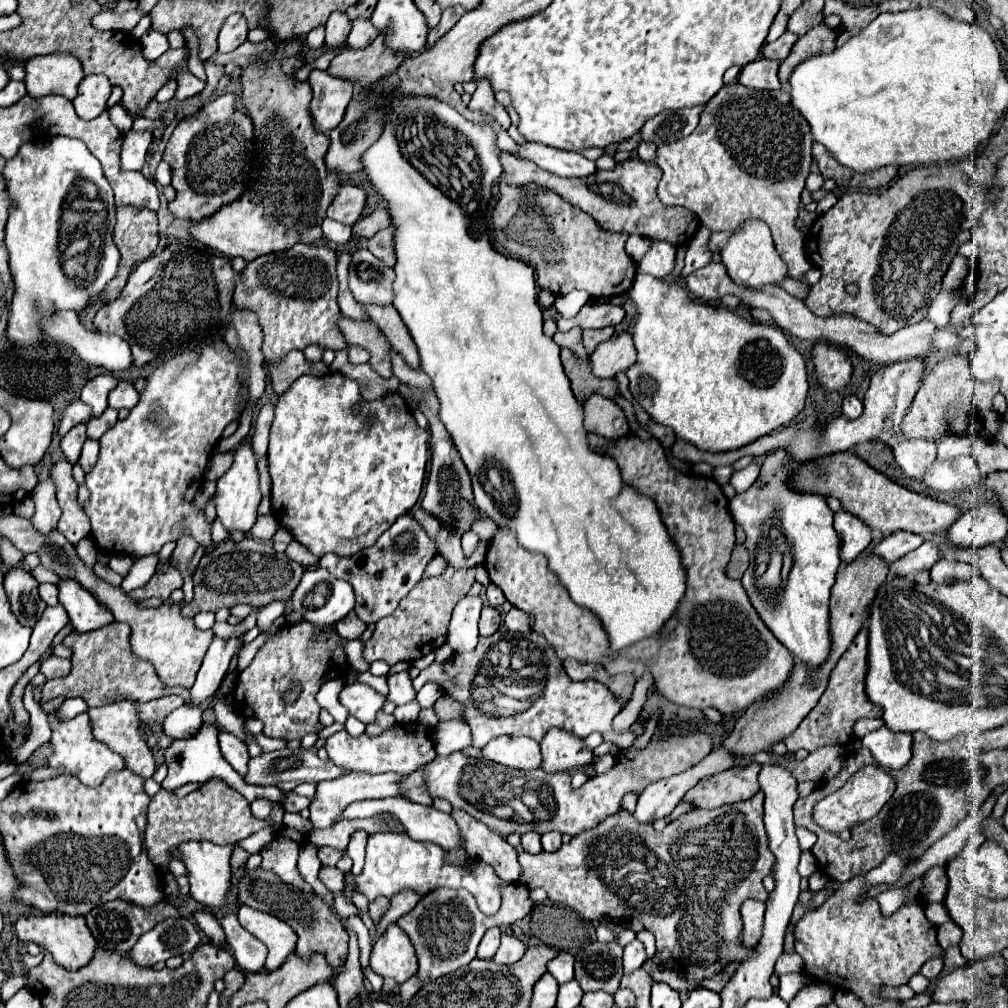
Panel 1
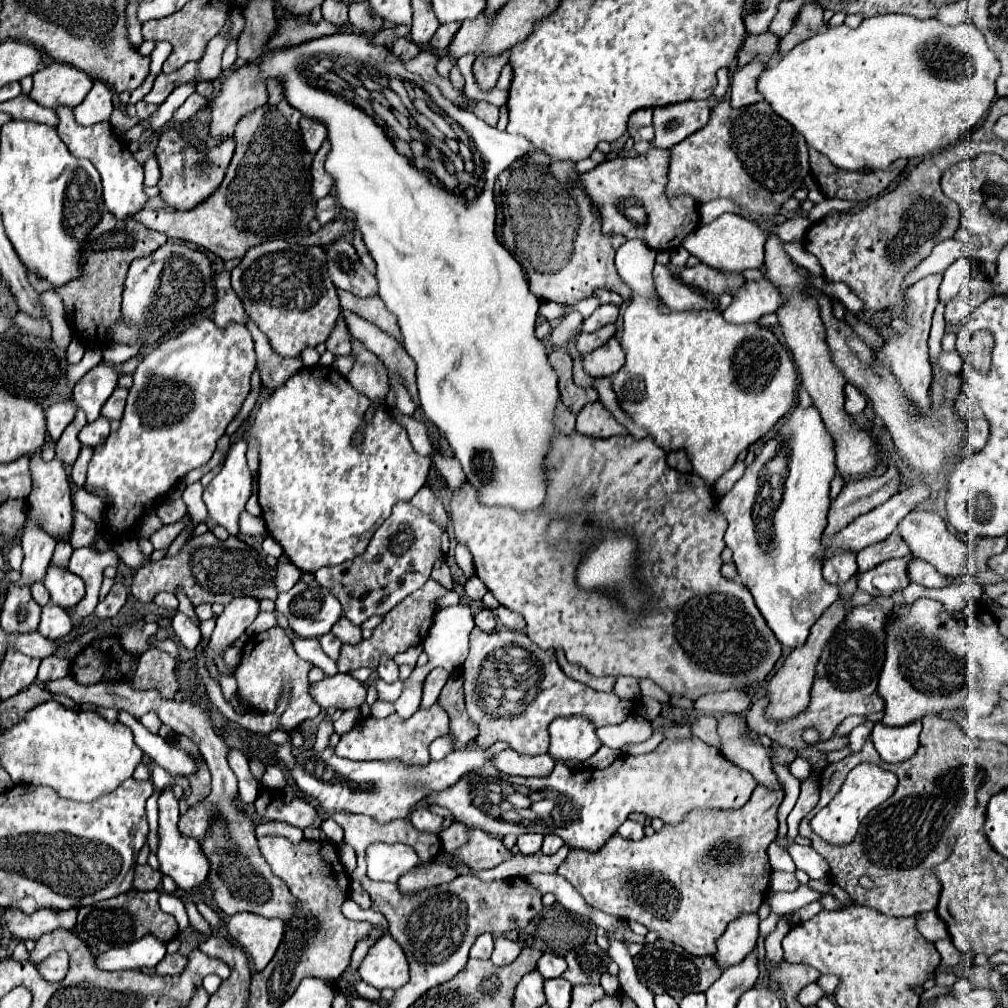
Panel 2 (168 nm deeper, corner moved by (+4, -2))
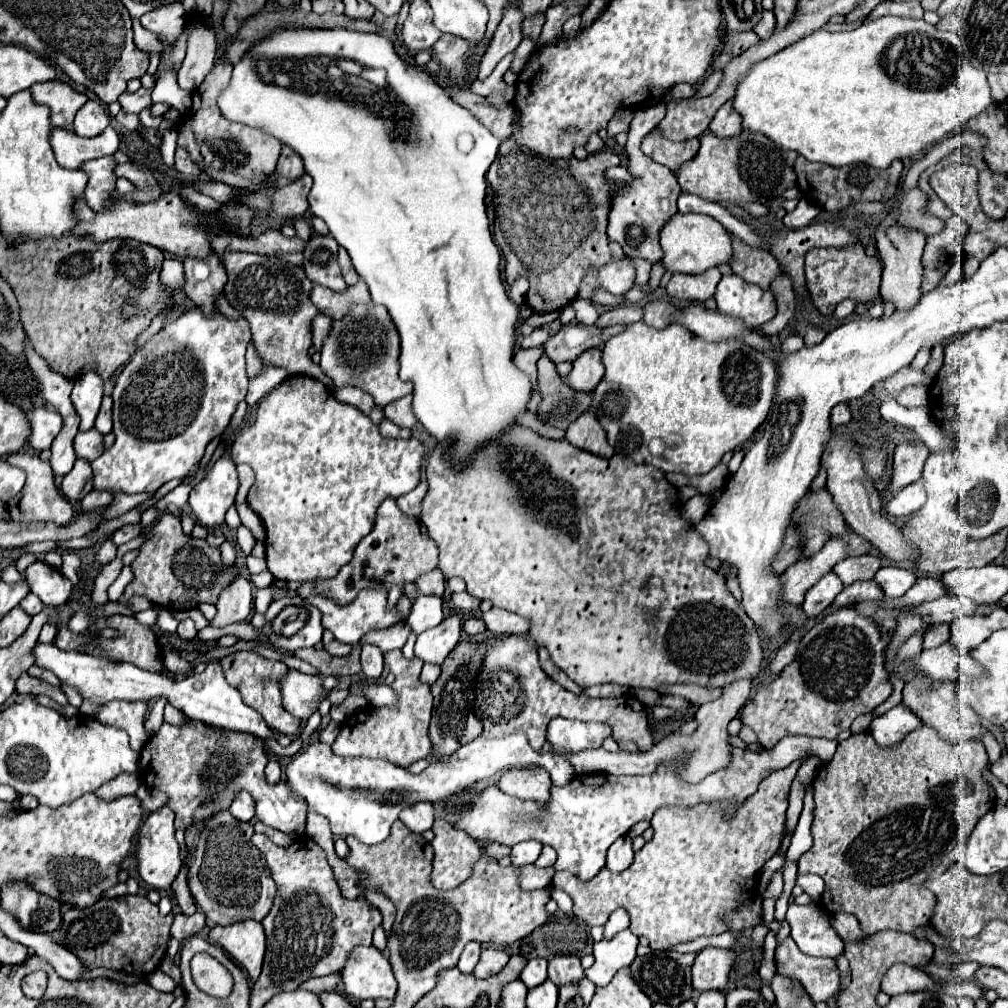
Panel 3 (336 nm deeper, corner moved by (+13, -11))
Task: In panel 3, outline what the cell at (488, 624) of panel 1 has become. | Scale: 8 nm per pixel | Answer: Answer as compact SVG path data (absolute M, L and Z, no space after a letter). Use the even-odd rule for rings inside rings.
M469 618L463 622L463 630L467 636L481 636L487 628L485 628L485 622L481 618Z

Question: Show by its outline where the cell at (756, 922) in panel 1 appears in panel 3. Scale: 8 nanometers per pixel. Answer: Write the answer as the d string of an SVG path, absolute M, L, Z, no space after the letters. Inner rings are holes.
M705 948L695 956L691 966L693 974L693 990L723 990L729 978L731 964L735 960L735 952L723 948Z

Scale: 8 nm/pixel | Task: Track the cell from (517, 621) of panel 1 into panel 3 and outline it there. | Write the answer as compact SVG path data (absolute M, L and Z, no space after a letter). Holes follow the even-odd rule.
M491 608L489 612L483 612L481 618L487 624L487 630L497 636L513 636L513 634L527 634L529 624L523 616L513 614L503 608Z

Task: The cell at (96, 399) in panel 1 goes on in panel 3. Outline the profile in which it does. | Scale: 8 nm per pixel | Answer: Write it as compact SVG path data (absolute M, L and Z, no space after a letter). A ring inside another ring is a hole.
M87 372L75 380L71 400L81 418L79 430L85 432L93 428L93 422L101 406L101 398L103 398L103 380L95 372Z

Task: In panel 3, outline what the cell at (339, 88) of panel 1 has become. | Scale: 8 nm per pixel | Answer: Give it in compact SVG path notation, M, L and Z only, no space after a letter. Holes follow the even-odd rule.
M283 146L279 162L277 162L277 174L287 180L297 180L303 176L303 172L305 172L303 160L289 146Z

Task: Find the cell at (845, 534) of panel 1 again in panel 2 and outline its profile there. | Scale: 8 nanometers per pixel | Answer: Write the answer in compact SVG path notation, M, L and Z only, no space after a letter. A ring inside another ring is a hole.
M834 551L828 559L824 559L822 575L832 585L844 585L858 571L856 553L852 551Z

